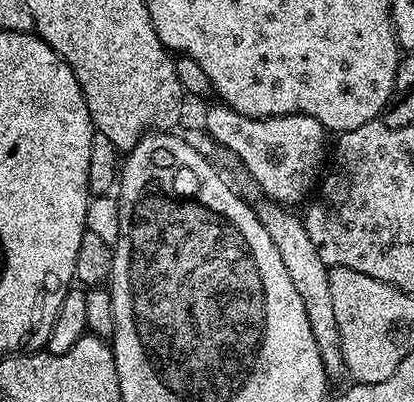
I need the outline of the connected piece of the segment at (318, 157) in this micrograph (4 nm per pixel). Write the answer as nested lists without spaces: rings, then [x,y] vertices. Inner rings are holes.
[[[222,102],[214,104],[205,114],[205,132],[218,147],[237,156],[262,192],[269,197],[266,199],[281,206],[292,206],[309,192],[312,193],[329,152],[329,134],[325,126],[314,117],[302,114],[249,118]]]

